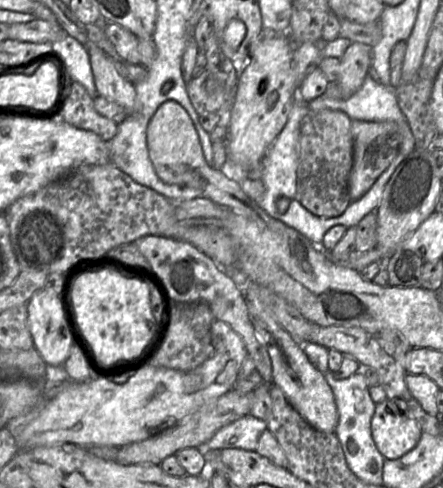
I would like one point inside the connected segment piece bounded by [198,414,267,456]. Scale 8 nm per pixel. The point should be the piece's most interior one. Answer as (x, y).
(244, 433)

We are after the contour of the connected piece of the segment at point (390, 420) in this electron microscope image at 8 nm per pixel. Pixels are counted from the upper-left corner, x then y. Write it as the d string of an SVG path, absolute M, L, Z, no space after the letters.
M390 400L377 403L371 419L373 441L384 456L395 460L412 450L421 438L419 424Z

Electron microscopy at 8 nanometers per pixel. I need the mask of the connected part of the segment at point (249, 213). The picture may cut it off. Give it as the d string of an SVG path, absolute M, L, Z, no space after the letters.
M168 100L158 107L147 127L147 146L155 172L163 182L170 185L195 188L201 191L202 197L225 206L236 214L251 219L260 219L268 228L277 233L298 236L294 228L270 217L245 194L238 182L229 179L222 170L208 165L193 121L178 102Z

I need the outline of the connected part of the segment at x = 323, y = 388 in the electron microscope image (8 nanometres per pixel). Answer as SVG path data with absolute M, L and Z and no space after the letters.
M244 293L245 302L248 309L249 318L262 343L267 349L272 365L272 383L279 387L284 393L291 406L315 429L322 432L335 433L338 423L338 412L335 404L333 391L324 375L309 361L303 349L296 342L289 332L287 332L262 306L258 299L248 299Z

